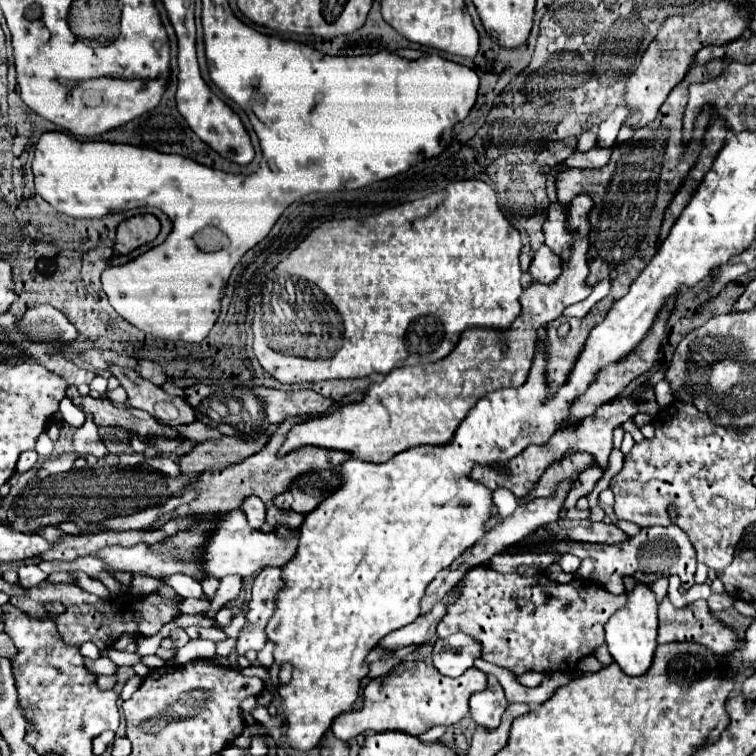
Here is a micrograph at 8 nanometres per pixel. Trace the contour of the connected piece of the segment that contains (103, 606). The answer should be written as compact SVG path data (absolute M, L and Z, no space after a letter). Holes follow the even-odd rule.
M43 581L33 589L27 589L27 597L11 597L11 603L29 617L51 619L57 625L57 631L67 645L83 645L85 641L91 641L99 649L111 647L113 641L117 641L125 633L145 635L145 637L155 635L165 623L175 621L179 617L179 601L181 601L179 597L163 597L157 591L145 597L127 597L127 599L119 597L115 601L105 601L81 591L71 583L51 585L47 581ZM51 601L61 601L65 605L65 613L59 615L49 613L45 605Z

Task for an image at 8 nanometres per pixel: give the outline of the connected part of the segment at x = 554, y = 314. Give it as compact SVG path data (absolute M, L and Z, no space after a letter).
M579 193L575 199L571 199L571 203L561 205L561 201L553 201L547 209L547 217L543 223L543 235L545 235L545 245L553 251L559 253L559 257L563 257L563 273L551 283L551 285L543 285L539 281L531 281L527 289L523 289L521 295L521 313L519 317L513 321L513 325L505 331L481 331L481 329L469 329L461 335L459 343L455 345L455 349L435 361L435 363L427 363L427 365L413 365L413 367L403 367L403 369L393 369L381 383L373 383L367 389L367 395L363 397L363 401L359 403L351 403L339 409L333 409L331 413L327 413L325 417L319 419L311 419L305 423L295 425L289 433L287 439L281 447L281 455L299 449L303 445L317 445L317 447L327 447L327 449L345 449L351 451L353 457L363 459L363 461L375 461L375 463L383 463L387 459L391 459L393 455L415 447L415 445L443 445L447 443L453 433L455 427L463 421L463 417L469 413L469 409L489 391L497 391L501 387L521 387L527 379L527 373L531 369L533 363L533 355L535 355L535 347L537 347L537 329L547 325L549 321L557 319L565 307L583 301L589 295L589 285L585 283L587 279L587 249L589 249L589 213L595 207L595 201L591 199L591 195L587 193Z

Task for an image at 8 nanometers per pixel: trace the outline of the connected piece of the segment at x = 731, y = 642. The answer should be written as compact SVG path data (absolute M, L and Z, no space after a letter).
M665 597L659 603L659 619L661 619L661 643L685 643L685 641L691 641L691 643L699 643L699 645L707 647L715 655L727 655L739 643L739 639L735 637L733 629L725 627L721 621L711 617L709 607L707 607L705 601L695 601L693 609L691 607L675 609L671 605L669 597Z

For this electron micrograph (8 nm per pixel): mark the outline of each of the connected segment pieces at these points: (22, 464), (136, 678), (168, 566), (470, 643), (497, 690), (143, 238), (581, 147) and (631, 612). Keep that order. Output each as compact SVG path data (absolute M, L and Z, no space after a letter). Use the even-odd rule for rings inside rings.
M25 451L21 453L16 464L16 471L26 472L34 467L34 464L38 460L38 454L36 451Z
M133 675L131 679L127 679L125 685L123 685L123 689L121 689L121 699L127 701L135 693L135 689L139 689L141 683L143 683L143 677L141 675Z
M191 525L189 529L180 531L171 539L166 539L159 545L147 547L145 543L139 543L133 547L106 547L100 550L103 554L103 562L105 567L112 570L129 571L133 575L149 575L149 577L169 577L176 573L187 574L197 581L201 581L207 574L197 563L194 563L193 558L203 549L203 533L199 529L199 525ZM187 561L187 572L183 570L182 562Z
M465 633L437 639L433 647L433 665L439 673L447 677L459 677L469 667L473 667L477 657L481 657L481 651L477 651L475 639Z
M489 677L487 687L471 695L469 707L471 707L471 717L475 719L477 725L495 729L501 723L501 715L507 709L507 699L499 681L495 677Z
M155 215L129 217L117 227L117 241L113 251L117 255L127 255L135 251L139 245L153 241L157 233L159 233L159 221Z
M585 131L585 133L579 137L577 151L579 151L579 153L585 153L585 151L589 151L589 149L593 149L593 147L597 147L597 137L595 137L593 131Z
M637 583L635 589L627 593L627 597L627 605L619 609L605 625L607 647L625 675L641 677L651 667L657 649L657 599L645 583Z

